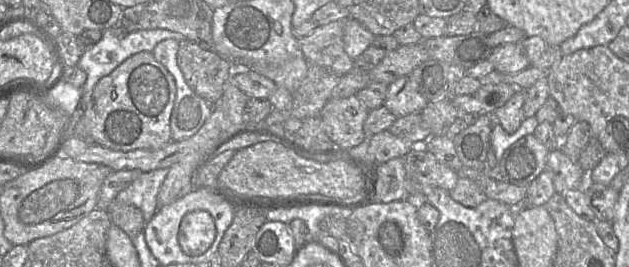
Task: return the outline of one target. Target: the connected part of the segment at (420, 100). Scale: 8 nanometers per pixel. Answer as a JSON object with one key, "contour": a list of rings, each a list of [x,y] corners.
{"contour":[[[401,77],[388,87],[384,106],[397,118],[421,113],[428,101],[412,86],[409,77]]]}

